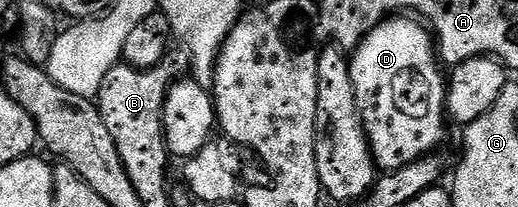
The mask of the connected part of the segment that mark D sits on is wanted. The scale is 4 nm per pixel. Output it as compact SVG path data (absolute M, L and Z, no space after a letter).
M414 17L383 18L362 38L361 45L354 48L349 60L352 85L356 89L356 105L362 112L362 124L366 139L370 142L370 155L374 158L375 168L382 173L404 169L404 165L412 165L416 160L437 152L448 128L448 79L436 54L436 43L431 32Z

